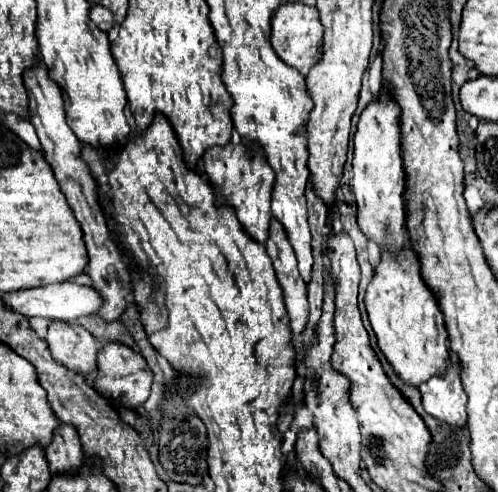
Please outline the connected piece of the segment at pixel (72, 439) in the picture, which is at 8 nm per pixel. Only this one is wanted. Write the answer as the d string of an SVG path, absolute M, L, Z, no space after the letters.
M60 424L60 428L54 432L52 444L46 450L46 460L52 476L80 470L84 462L84 454L82 454L80 440L74 426Z

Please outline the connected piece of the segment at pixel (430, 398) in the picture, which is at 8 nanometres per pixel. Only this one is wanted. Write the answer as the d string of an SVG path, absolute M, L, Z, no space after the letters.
M452 362L444 378L430 378L422 392L424 410L454 428L466 424L466 392L460 382L460 366Z

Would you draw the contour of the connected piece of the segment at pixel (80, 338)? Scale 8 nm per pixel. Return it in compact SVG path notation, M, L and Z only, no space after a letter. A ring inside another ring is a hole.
M54 322L48 328L46 342L52 358L56 358L56 362L68 370L74 370L82 376L88 376L96 370L96 354L100 346L86 328L78 324Z

